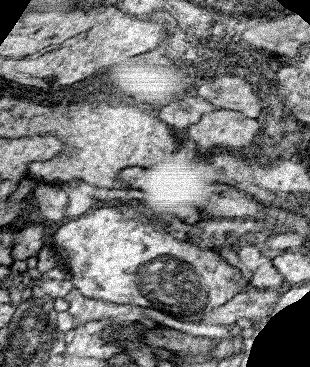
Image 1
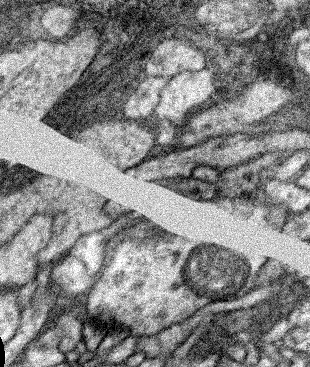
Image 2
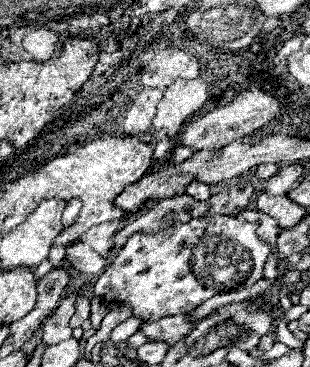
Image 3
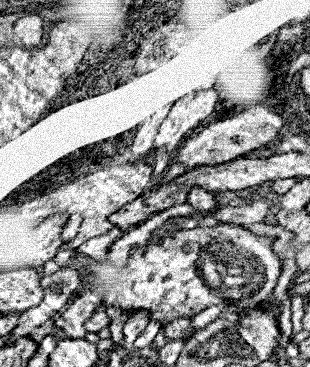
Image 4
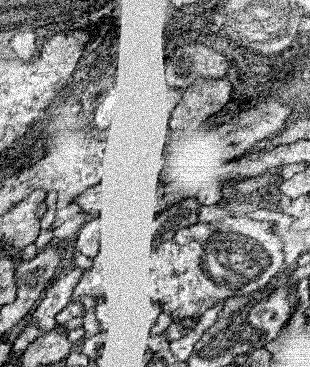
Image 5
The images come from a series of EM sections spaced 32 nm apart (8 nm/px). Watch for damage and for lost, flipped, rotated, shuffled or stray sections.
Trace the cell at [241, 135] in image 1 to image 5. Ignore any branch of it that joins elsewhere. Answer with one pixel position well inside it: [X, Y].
[206, 99]

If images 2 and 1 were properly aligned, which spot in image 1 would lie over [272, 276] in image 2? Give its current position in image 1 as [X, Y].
[224, 320]

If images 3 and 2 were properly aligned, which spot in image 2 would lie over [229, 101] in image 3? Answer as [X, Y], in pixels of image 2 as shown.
[234, 92]

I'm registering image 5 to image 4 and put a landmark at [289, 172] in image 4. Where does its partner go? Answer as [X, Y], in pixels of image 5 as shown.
[295, 158]

